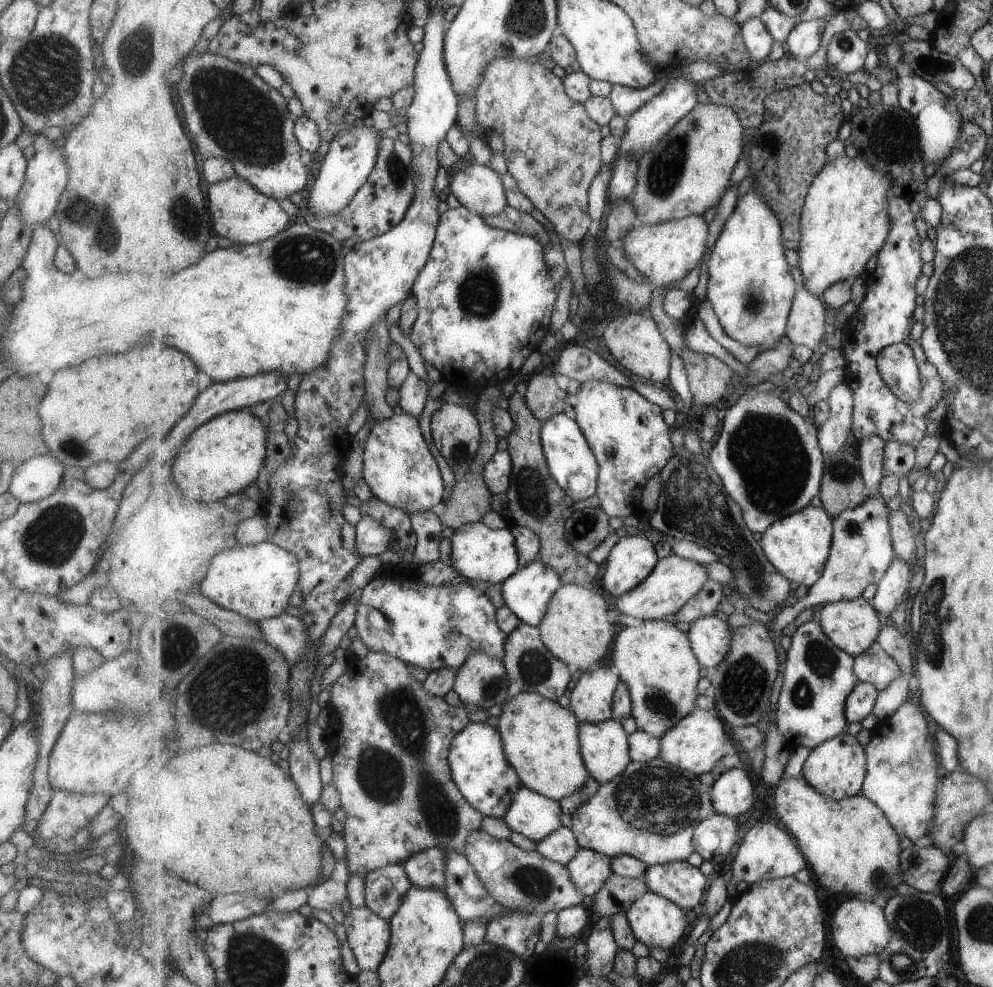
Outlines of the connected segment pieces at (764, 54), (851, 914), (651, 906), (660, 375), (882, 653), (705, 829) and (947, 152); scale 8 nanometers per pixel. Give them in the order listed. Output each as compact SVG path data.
M761 17L750 18L743 24L742 35L754 64L760 64L768 60L774 38L769 30L767 30L767 26L765 26Z
M859 898L847 899L835 909L831 917L831 930L834 944L848 958L861 958L867 955L879 955L892 941L893 926L889 924L884 908Z
M649 890L641 898L638 898L632 908L626 914L631 923L637 940L644 942L647 946L657 947L671 951L677 942L681 940L690 929L687 921L687 910L681 908L676 902L669 900L666 896Z
M648 311L630 312L627 316L619 314L616 319L601 327L600 334L612 356L619 362L619 368L642 380L657 382L658 385L669 378L671 364L673 364L671 362L673 352L667 340L661 336L657 322L653 320Z
M875 641L864 653L856 656L856 675L863 682L872 682L880 691L885 690L902 675L902 666Z
M715 813L696 828L694 845L705 860L723 862L737 842L737 817Z
M917 76L899 78L900 105L910 112L919 124L918 136L921 144L922 159L925 164L933 162L939 170L942 164L953 154L955 144L960 136L962 118L957 110L957 104L952 98L937 90L932 82Z

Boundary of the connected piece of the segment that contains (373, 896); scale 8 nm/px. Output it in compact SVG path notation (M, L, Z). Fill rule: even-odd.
M403 863L375 869L364 881L367 906L388 921L401 908L410 888L415 886Z

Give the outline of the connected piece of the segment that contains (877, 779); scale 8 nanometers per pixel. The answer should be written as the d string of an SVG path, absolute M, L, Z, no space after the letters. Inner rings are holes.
M907 699L895 714L882 720L873 730L872 741L866 746L868 754L868 773L864 780L862 794L870 798L884 810L885 816L892 822L900 836L906 836L912 842L928 834L930 823L936 812L936 792L941 782L939 762L935 754L935 740L931 738L929 720L921 704L917 705Z

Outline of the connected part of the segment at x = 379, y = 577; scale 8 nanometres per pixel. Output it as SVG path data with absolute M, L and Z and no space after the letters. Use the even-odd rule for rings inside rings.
M404 561L397 566L387 565L375 573L364 587L355 617L357 636L369 651L393 655L408 665L420 666L430 673L439 669L458 670L476 651L482 651L490 657L504 659L507 654L508 635L500 629L497 618L498 608L485 596L481 588L471 583L458 585L427 585L422 574L413 568L413 562ZM379 610L383 614L387 630L376 630L369 622L369 614Z

